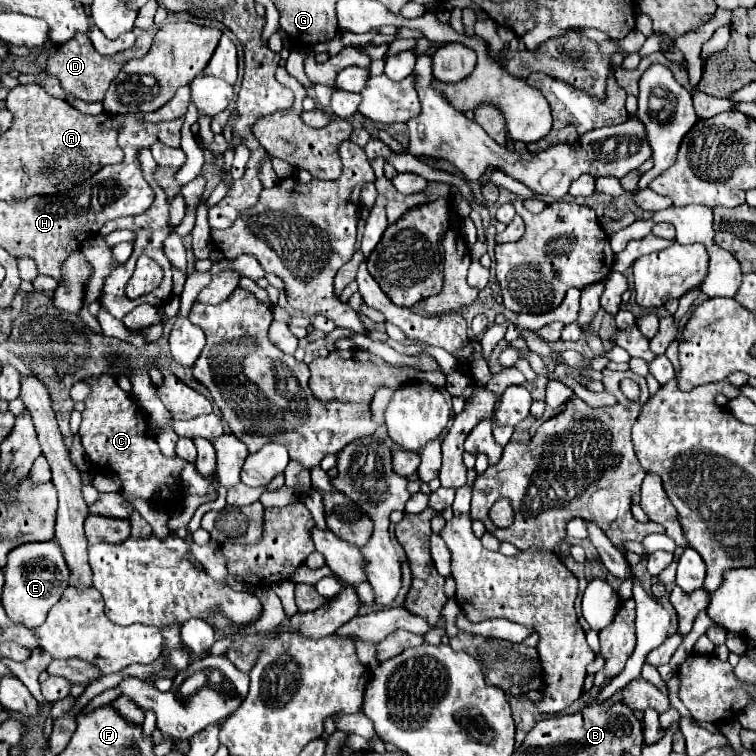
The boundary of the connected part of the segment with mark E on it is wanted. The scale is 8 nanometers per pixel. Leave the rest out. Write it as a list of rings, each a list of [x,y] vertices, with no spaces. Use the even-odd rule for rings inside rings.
[[[55,542],[23,544],[23,546],[11,550],[7,558],[9,560],[3,568],[3,574],[5,574],[3,600],[1,600],[3,608],[13,622],[25,624],[27,628],[35,630],[35,628],[39,628],[39,624],[45,622],[47,612],[53,608],[53,604],[59,602],[61,594],[69,586],[67,564]]]

